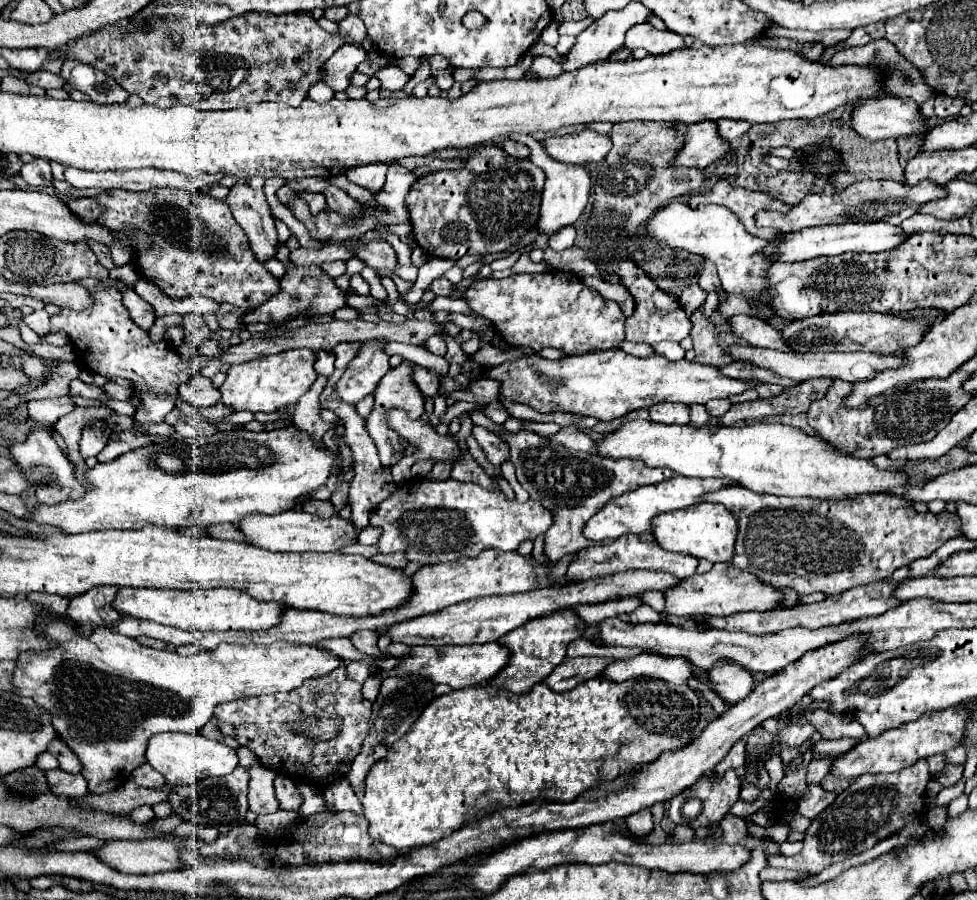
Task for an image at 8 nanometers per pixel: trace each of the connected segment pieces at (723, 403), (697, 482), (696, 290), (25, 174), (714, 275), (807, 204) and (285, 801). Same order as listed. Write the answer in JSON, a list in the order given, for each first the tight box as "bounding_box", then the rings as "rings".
[{"bounding_box":[706,400,730,418],"rings":[[[710,400],[710,402],[706,404],[706,410],[708,410],[708,414],[710,414],[712,418],[722,416],[728,408],[730,408],[730,400]]]},{"bounding_box":[584,476,732,544],"rings":[[[674,476],[668,478],[660,484],[650,484],[650,486],[640,486],[632,492],[626,492],[618,498],[612,498],[606,506],[602,506],[590,520],[584,524],[584,536],[596,544],[608,540],[608,538],[618,538],[622,534],[640,534],[640,532],[650,532],[652,530],[652,516],[660,512],[670,512],[678,508],[688,508],[692,504],[698,504],[698,496],[706,492],[714,492],[722,486],[732,484],[730,480],[700,480],[700,478],[684,478],[684,476]]]},{"bounding_box":[680,284,706,314],"rings":[[[692,284],[692,286],[686,286],[680,294],[680,304],[682,308],[686,308],[688,314],[692,314],[696,308],[700,308],[706,300],[706,292],[698,286],[698,284]]]},{"bounding_box":[20,158,52,186],"rings":[[[34,158],[32,162],[24,164],[20,170],[22,178],[30,184],[30,186],[42,186],[48,184],[52,180],[52,172],[50,172],[50,164],[44,158]]]},{"bounding_box":[698,258,724,300],"rings":[[[704,258],[704,270],[700,272],[700,280],[698,284],[704,288],[704,290],[718,290],[720,292],[720,300],[724,300],[724,292],[720,288],[720,278],[718,278],[718,272],[716,272],[716,266],[712,260]]]},{"bounding_box":[756,180,944,234],"rings":[[[862,180],[848,188],[844,188],[838,194],[808,194],[800,204],[792,206],[786,214],[772,212],[772,210],[760,210],[756,218],[758,228],[774,228],[782,234],[794,232],[800,228],[810,226],[822,226],[822,224],[844,224],[844,222],[890,222],[890,224],[902,224],[908,216],[916,214],[918,204],[924,204],[928,200],[936,200],[944,196],[944,188],[932,182],[922,182],[916,186],[908,186],[904,182],[892,182],[892,180]]]},{"bounding_box":[274,774,302,812],"rings":[[[278,774],[276,780],[274,780],[274,790],[276,790],[276,798],[278,798],[282,810],[298,812],[298,806],[302,804],[302,798],[296,790],[296,784],[290,778]]]}]

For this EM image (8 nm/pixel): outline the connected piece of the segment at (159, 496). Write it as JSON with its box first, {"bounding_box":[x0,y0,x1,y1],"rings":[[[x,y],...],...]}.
{"bounding_box":[22,428,342,534],"rings":[[[280,428],[272,432],[230,430],[212,438],[176,438],[136,448],[118,456],[108,464],[96,464],[84,470],[88,488],[82,498],[58,504],[38,502],[32,512],[22,520],[46,524],[62,530],[64,534],[80,534],[90,530],[130,530],[144,524],[160,524],[168,528],[208,528],[220,522],[238,524],[248,514],[278,514],[290,510],[306,494],[326,484],[330,472],[340,472],[342,458],[322,452],[298,428]]]}

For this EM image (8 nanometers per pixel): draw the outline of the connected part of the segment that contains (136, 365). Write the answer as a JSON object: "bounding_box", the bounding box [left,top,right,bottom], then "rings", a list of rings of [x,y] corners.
{"bounding_box":[50,286,196,426],"rings":[[[102,286],[92,292],[92,306],[86,310],[68,310],[62,308],[50,318],[50,334],[64,332],[72,344],[78,348],[80,362],[104,376],[104,378],[124,378],[132,384],[134,394],[128,402],[136,408],[132,420],[138,426],[160,424],[164,416],[176,406],[178,384],[188,380],[196,370],[186,362],[170,342],[150,340],[148,330],[136,326],[128,316],[128,310],[122,304],[122,294],[114,286]]]}

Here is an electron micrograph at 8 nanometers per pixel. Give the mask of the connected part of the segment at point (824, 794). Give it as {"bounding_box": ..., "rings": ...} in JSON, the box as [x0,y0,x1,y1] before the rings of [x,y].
{"bounding_box":[798,786,836,818],"rings":[[[808,786],[804,790],[804,794],[800,796],[798,800],[798,806],[800,806],[800,814],[806,816],[806,818],[816,818],[826,806],[830,806],[830,802],[836,800],[836,794],[834,792],[828,792],[824,790],[822,786]]]}

